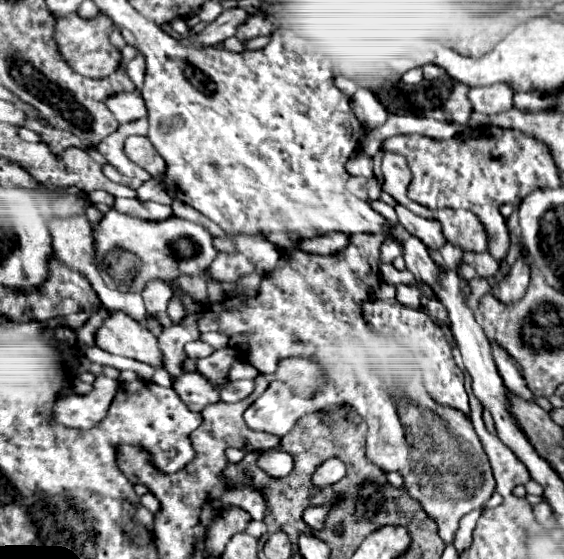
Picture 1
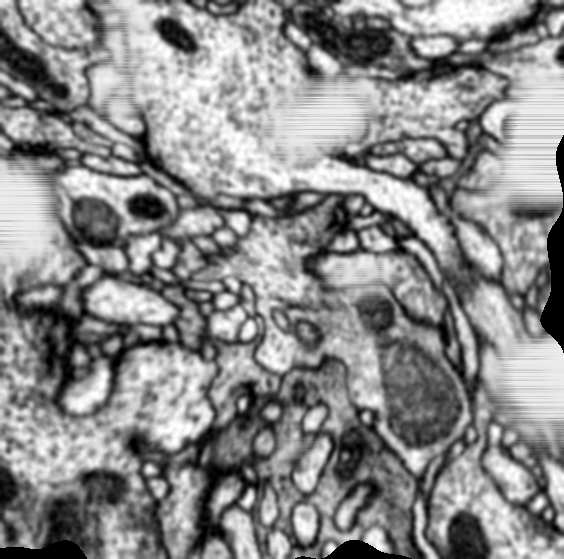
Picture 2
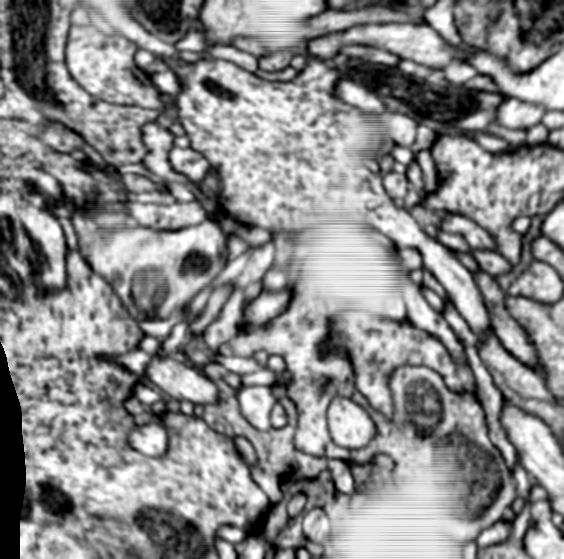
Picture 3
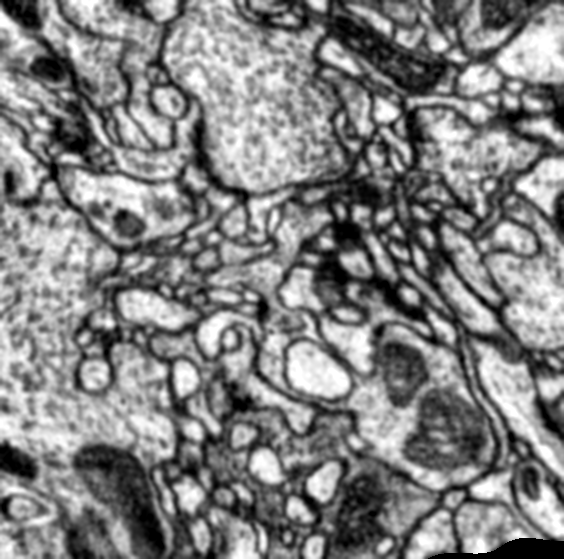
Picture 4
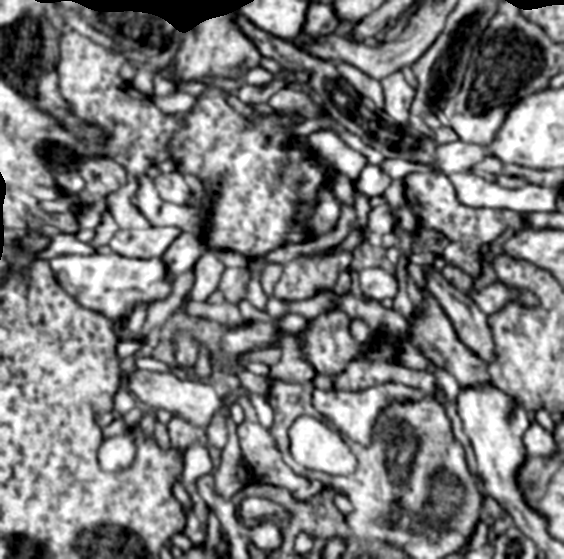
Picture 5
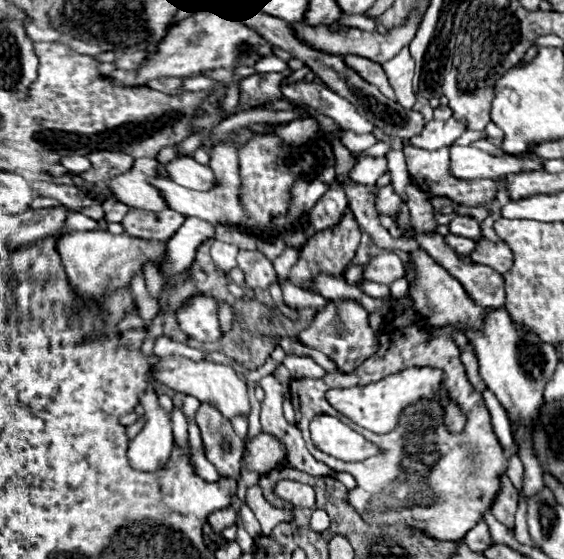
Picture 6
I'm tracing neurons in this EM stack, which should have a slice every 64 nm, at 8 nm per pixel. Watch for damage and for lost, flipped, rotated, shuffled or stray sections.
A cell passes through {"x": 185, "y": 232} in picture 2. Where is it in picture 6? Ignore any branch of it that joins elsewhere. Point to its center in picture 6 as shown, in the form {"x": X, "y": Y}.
{"x": 257, "y": 267}

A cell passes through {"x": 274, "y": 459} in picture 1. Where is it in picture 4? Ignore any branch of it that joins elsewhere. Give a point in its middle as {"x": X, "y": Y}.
{"x": 264, "y": 464}

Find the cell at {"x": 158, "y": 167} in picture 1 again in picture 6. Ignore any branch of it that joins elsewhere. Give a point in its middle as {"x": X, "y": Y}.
{"x": 188, "y": 172}

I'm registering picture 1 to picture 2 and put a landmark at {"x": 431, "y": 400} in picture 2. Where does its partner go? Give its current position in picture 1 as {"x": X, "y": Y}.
{"x": 453, "y": 464}

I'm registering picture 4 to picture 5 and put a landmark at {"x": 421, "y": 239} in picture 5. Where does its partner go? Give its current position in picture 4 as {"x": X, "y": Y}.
{"x": 420, "y": 173}

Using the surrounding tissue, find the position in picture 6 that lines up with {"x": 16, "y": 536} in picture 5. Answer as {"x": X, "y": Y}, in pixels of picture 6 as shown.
{"x": 49, "y": 550}

